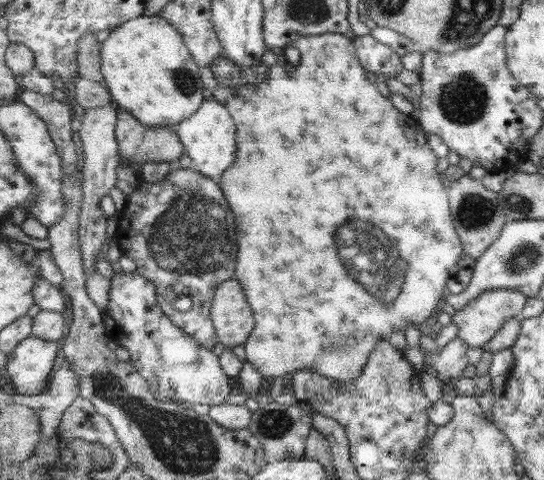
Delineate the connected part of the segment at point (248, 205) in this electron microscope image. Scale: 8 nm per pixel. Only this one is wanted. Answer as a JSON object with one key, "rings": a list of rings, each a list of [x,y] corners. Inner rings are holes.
{"rings":[[[330,32],[298,38],[289,46],[299,50],[300,60],[297,65],[291,66],[288,58],[278,51],[277,64],[270,67],[270,78],[266,78],[266,81],[261,81],[258,85],[248,84],[248,87],[224,87],[218,84],[213,90],[213,98],[229,109],[237,124],[238,160],[224,172],[219,183],[230,204],[234,204],[234,212],[238,216],[240,256],[235,278],[245,289],[256,320],[254,330],[244,344],[245,359],[264,377],[276,379],[288,373],[294,375],[302,370],[315,370],[324,377],[333,378],[342,386],[360,376],[370,359],[370,353],[376,349],[378,342],[388,338],[392,331],[404,332],[408,323],[419,330],[422,322],[434,312],[436,302],[442,296],[448,270],[462,257],[462,244],[453,222],[450,222],[446,188],[440,184],[440,174],[434,170],[436,156],[432,154],[432,150],[428,150],[423,130],[420,130],[421,126],[418,126],[417,120],[402,114],[389,98],[380,94],[380,90],[373,84],[373,78],[361,65],[353,39]],[[352,218],[364,218],[364,222],[370,224],[362,224],[362,220],[358,220],[358,224],[342,228],[342,248],[338,250],[336,230],[348,224]]]}

